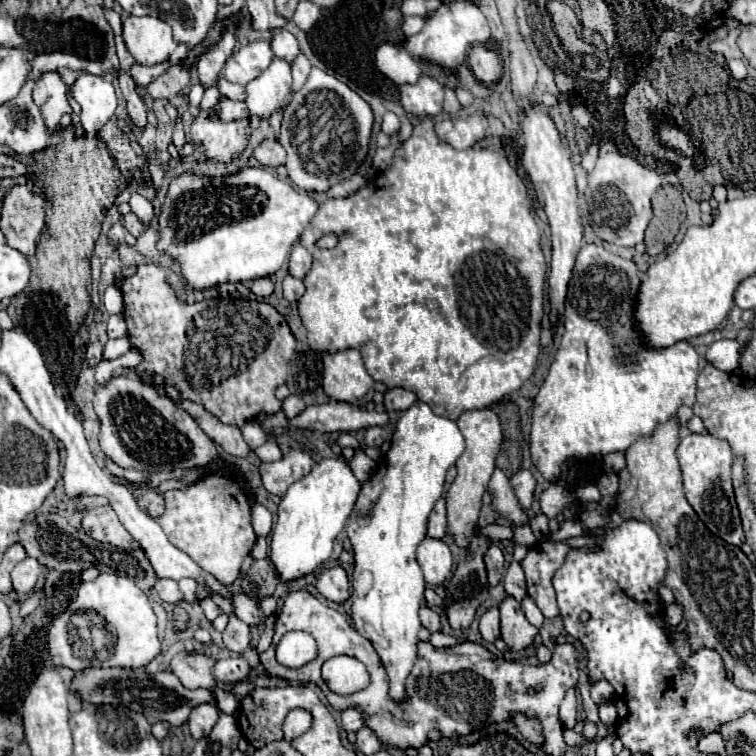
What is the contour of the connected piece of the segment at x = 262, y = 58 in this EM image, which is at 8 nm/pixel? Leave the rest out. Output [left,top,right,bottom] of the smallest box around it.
[224,40,272,84]

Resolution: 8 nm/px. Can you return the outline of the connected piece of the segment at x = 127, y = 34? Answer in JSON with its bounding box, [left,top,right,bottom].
[124,16,178,66]

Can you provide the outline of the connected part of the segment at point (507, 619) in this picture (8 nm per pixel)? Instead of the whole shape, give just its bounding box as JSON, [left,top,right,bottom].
[500,596,538,652]

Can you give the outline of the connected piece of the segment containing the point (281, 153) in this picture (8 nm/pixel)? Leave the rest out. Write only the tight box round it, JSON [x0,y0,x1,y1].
[254,138,286,166]

